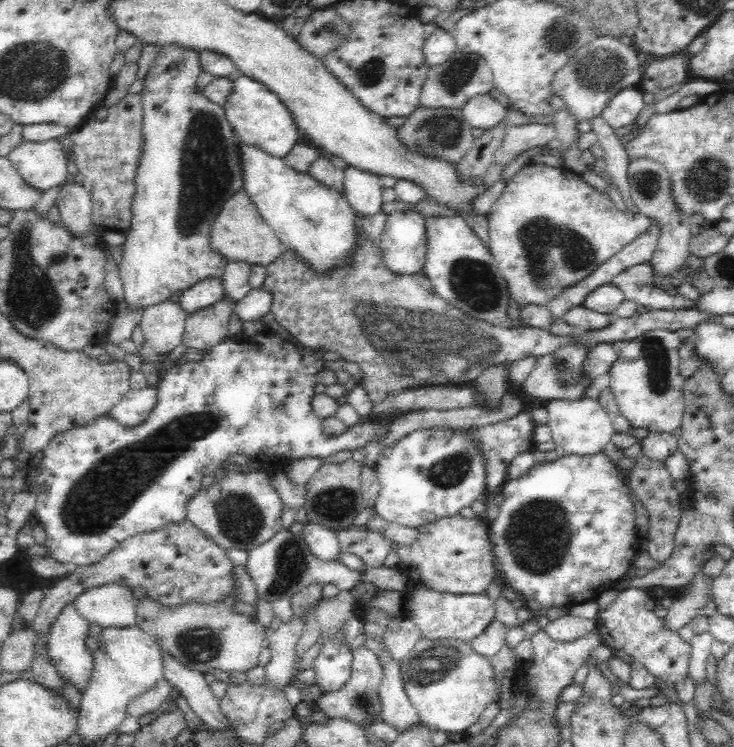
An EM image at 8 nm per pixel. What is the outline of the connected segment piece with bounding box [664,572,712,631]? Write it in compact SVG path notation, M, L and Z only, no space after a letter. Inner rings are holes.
M698 572L691 580L691 587L668 608L664 623L672 630L680 630L692 618L701 615L710 598L712 598L711 584L704 579L702 572Z

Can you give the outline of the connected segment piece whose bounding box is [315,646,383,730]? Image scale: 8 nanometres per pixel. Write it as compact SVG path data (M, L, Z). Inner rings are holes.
M360 646L353 652L348 682L335 691L322 692L322 696L315 700L319 709L330 719L341 718L349 720L363 729L367 729L367 724L382 721L382 701L379 695L379 686L383 680L383 671L377 656L367 648Z

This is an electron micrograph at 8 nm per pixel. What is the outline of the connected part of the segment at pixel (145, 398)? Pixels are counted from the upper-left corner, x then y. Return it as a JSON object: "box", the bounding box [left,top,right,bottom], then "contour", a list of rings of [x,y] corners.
{"box":[109,385,158,426],"contour":[[[148,385],[142,390],[130,390],[125,398],[110,410],[109,416],[123,426],[136,426],[145,422],[158,403],[158,387]]]}

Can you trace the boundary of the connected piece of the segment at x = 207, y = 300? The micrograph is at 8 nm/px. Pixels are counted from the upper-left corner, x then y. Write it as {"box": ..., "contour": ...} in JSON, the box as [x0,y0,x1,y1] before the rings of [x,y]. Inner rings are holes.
{"box":[179,277,226,314],"contour":[[[208,277],[187,288],[179,301],[184,311],[190,314],[201,308],[212,306],[215,302],[226,298],[223,282],[220,277]]]}

